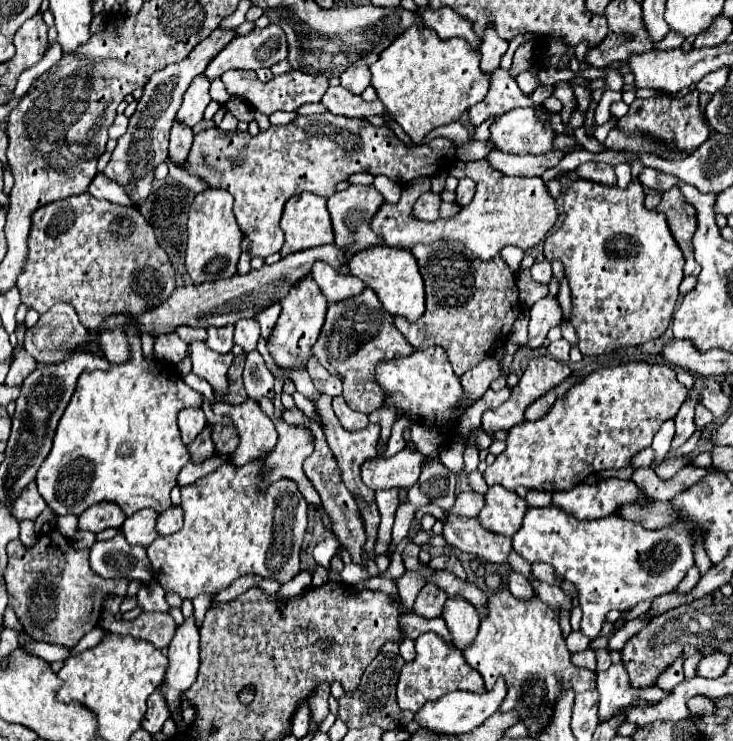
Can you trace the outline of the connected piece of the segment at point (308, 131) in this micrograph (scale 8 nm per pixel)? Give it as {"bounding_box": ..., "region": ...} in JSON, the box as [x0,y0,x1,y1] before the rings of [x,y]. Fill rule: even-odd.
{"bounding_box":[180,111,456,257],"region":[[[330,111],[320,115],[298,115],[288,125],[280,125],[278,131],[274,125],[270,129],[260,131],[258,135],[250,135],[248,131],[222,131],[218,127],[204,129],[194,135],[192,149],[188,153],[188,167],[180,167],[194,177],[200,177],[212,189],[224,189],[234,197],[234,213],[244,237],[250,241],[250,257],[268,257],[278,253],[284,243],[284,231],[280,231],[280,215],[284,211],[284,203],[296,193],[314,193],[320,197],[332,197],[336,193],[336,185],[346,181],[354,173],[370,173],[370,175],[386,175],[398,185],[414,181],[422,175],[434,175],[438,171],[448,171],[456,163],[456,145],[446,137],[436,137],[424,145],[406,145],[400,141],[388,125],[374,127],[366,119],[350,119],[342,115],[334,115]]]}

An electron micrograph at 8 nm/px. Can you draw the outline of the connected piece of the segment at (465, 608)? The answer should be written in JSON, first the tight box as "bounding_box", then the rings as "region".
{"bounding_box":[442,597,480,651],"region":[[[454,597],[448,599],[442,611],[442,617],[452,633],[452,641],[454,645],[464,651],[464,647],[472,645],[472,639],[478,635],[478,627],[480,627],[480,617],[476,615],[476,609],[464,599]]]}

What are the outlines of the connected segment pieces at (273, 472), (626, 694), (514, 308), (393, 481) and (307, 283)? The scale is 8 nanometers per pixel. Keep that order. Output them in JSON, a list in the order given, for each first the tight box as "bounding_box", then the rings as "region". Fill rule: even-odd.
[{"bounding_box":[264,423,312,489],"region":[[[276,423],[276,431],[280,435],[278,443],[264,463],[264,489],[268,483],[274,483],[282,477],[290,477],[294,481],[308,479],[302,471],[302,463],[308,455],[312,455],[312,431],[298,423]]]},{"bounding_box":[596,665,670,723],"region":[[[610,665],[608,671],[596,673],[596,687],[599,693],[598,723],[610,721],[616,711],[624,705],[632,705],[636,699],[646,701],[660,701],[666,699],[670,693],[662,691],[660,687],[652,689],[634,689],[628,683],[628,673],[624,665]]]},{"bounding_box":[396,241,520,377],"region":[[[436,241],[434,245],[416,245],[410,249],[418,259],[420,273],[426,285],[426,313],[414,323],[396,317],[396,327],[414,349],[440,345],[450,357],[454,373],[462,377],[480,361],[492,357],[508,343],[514,321],[520,315],[520,297],[516,275],[508,269],[502,257],[488,263],[474,259],[474,255],[460,243]]]},{"bounding_box":[362,451,424,491],"region":[[[400,451],[394,457],[374,457],[362,465],[362,481],[374,491],[384,491],[392,487],[408,489],[418,481],[424,455],[418,451]]]},{"bounding_box":[268,277,328,371],"region":[[[306,277],[296,287],[292,287],[292,291],[282,299],[282,313],[268,339],[268,351],[278,367],[292,369],[292,371],[304,371],[306,361],[310,357],[312,343],[316,343],[320,335],[320,327],[324,325],[326,309],[328,309],[326,299],[310,277]]]}]

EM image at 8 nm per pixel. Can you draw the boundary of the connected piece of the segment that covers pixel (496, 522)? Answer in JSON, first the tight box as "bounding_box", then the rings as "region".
{"bounding_box":[478,485,528,537],"region":[[[492,485],[484,499],[486,505],[478,515],[480,525],[488,531],[512,537],[520,529],[520,523],[528,509],[526,501],[500,485]]]}

